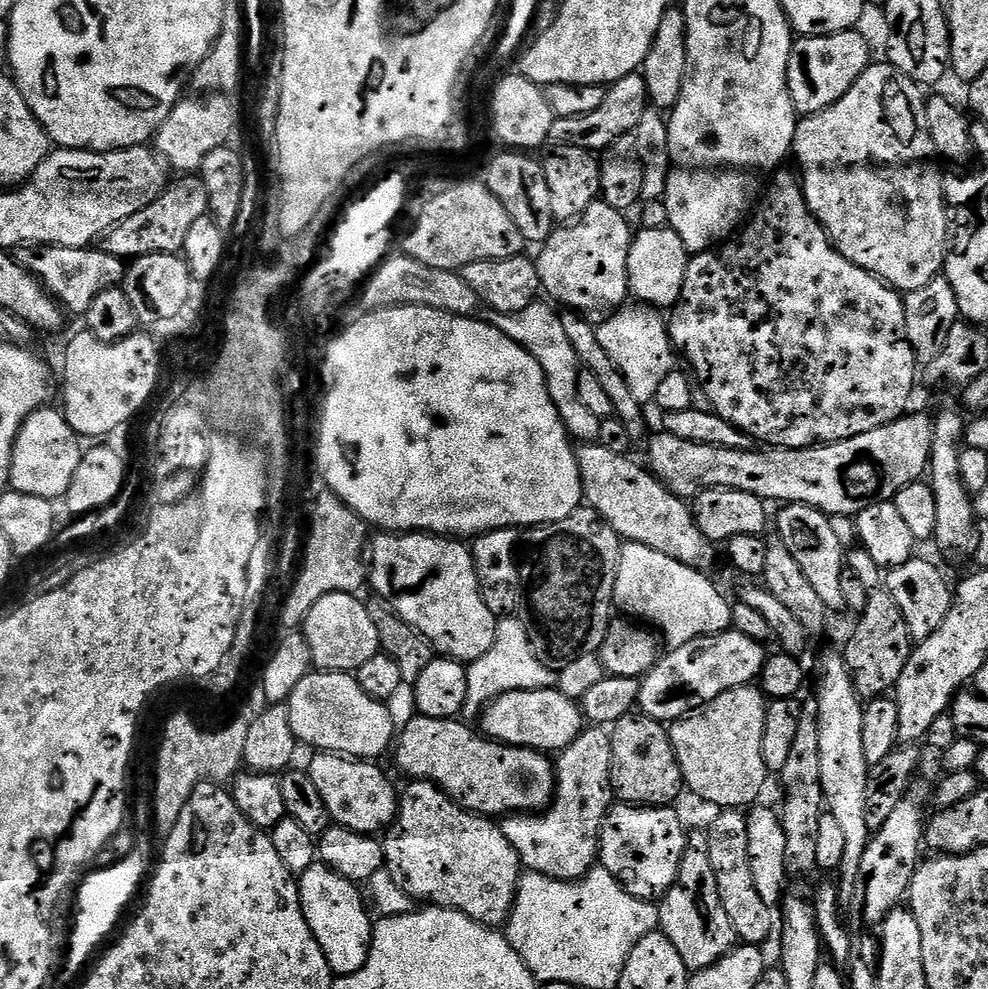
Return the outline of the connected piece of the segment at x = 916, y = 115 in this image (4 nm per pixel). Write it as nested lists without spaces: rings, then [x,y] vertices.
[[[873,62],[861,74],[858,82],[854,82],[854,86],[850,86],[850,90],[846,90],[846,94],[838,98],[838,102],[834,102],[826,110],[815,112],[813,116],[803,117],[796,125],[792,143],[794,160],[796,156],[797,162],[800,163],[798,176],[802,181],[808,209],[814,213],[820,225],[828,232],[832,245],[840,251],[842,258],[854,262],[854,266],[862,270],[874,273],[879,280],[884,281],[888,287],[896,289],[901,294],[918,290],[926,286],[926,282],[941,275],[944,257],[947,256],[950,247],[950,209],[944,203],[944,176],[939,166],[931,160],[931,156],[935,157],[937,151],[930,138],[930,126],[926,122],[926,96],[925,93],[920,92],[923,92],[921,85],[915,84],[906,74],[899,72],[894,65],[887,62],[881,62],[881,64]]]

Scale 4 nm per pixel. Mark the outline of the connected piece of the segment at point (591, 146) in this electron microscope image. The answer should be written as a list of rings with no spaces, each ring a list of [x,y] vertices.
[[[639,71],[632,72],[629,76],[622,77],[608,88],[608,97],[598,110],[591,114],[582,114],[574,118],[557,118],[552,127],[551,139],[560,144],[569,144],[584,148],[593,154],[603,153],[605,148],[623,136],[635,133],[638,122],[642,122],[642,114],[650,111],[648,87],[643,75]]]

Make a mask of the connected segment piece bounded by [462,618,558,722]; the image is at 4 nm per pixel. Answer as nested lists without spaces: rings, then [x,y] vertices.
[[[500,618],[496,622],[494,646],[482,654],[482,658],[471,661],[467,665],[468,693],[462,713],[463,719],[472,722],[479,717],[483,709],[493,700],[505,696],[508,692],[525,692],[535,688],[556,688],[558,676],[553,669],[546,667],[534,654],[528,630],[523,619]]]

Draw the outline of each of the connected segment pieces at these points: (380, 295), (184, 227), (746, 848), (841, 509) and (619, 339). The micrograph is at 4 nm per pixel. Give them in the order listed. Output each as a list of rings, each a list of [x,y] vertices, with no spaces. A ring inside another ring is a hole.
[[[403,254],[389,255],[381,263],[363,285],[362,296],[352,309],[347,319],[357,321],[367,313],[372,313],[380,308],[390,308],[401,304],[413,304],[423,308],[433,308],[439,312],[449,312],[452,316],[466,316],[469,318],[477,315],[476,307],[481,307],[481,301],[470,288],[459,271],[434,270],[434,266],[426,266],[426,262],[418,262],[414,258]]]
[[[188,174],[177,182],[169,183],[162,195],[150,206],[138,210],[130,218],[126,218],[115,228],[110,229],[102,240],[102,250],[106,254],[114,254],[118,259],[131,262],[142,255],[183,253],[186,234],[190,234],[190,226],[198,222],[198,218],[209,215],[206,186],[199,175]]]
[[[720,810],[715,814],[717,816],[713,818],[712,825],[707,825],[706,831],[710,842],[710,866],[714,866],[714,879],[718,882],[718,898],[722,898],[722,907],[730,918],[730,926],[734,926],[737,941],[744,946],[764,946],[764,943],[774,936],[774,909],[762,902],[758,889],[754,887],[754,878],[750,871],[750,842],[746,839],[747,815],[740,810]]]
[[[924,412],[905,414],[900,419],[886,426],[878,426],[874,430],[866,430],[866,434],[858,434],[854,438],[839,440],[833,444],[818,444],[814,448],[774,448],[765,447],[764,452],[752,452],[748,448],[719,448],[698,442],[686,442],[682,438],[674,438],[674,434],[663,430],[652,441],[649,439],[647,467],[660,483],[668,487],[669,492],[681,498],[694,498],[707,488],[729,488],[754,494],[765,502],[780,500],[781,505],[805,504],[817,508],[829,518],[848,516],[854,518],[862,510],[875,504],[887,504],[895,501],[898,490],[906,490],[906,486],[923,481],[930,468],[932,458],[932,430],[934,420]]]
[[[639,302],[625,306],[612,313],[597,327],[598,342],[602,342],[606,354],[614,360],[614,366],[622,370],[630,394],[642,402],[655,401],[658,386],[677,367],[677,353],[674,351],[672,337],[668,335],[668,326],[657,309]],[[604,324],[604,325],[603,325]]]

